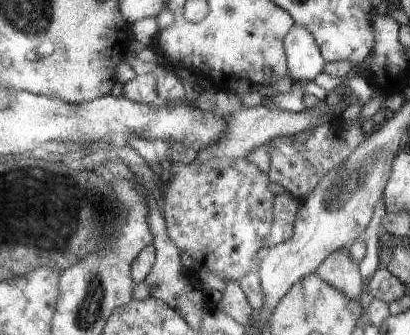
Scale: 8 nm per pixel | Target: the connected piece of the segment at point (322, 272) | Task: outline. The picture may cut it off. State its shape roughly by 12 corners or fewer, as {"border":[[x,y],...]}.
{"border":[[334,251],[315,273],[351,299],[361,299],[360,263]]}

